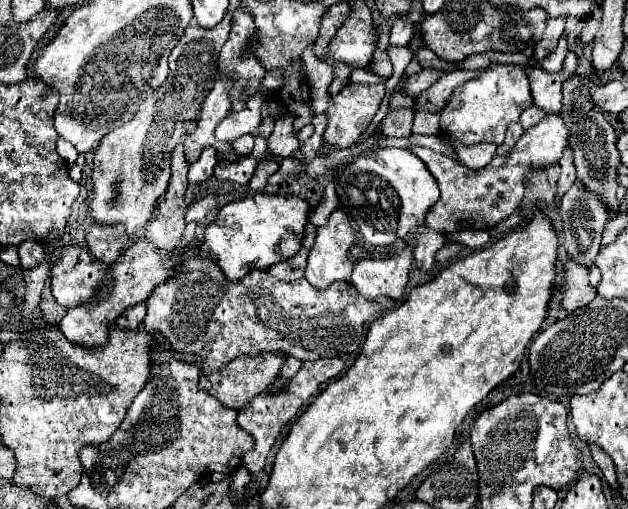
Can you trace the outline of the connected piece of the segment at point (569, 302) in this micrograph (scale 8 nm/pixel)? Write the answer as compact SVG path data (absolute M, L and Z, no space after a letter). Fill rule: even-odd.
M569 260L565 264L565 290L563 290L563 310L573 312L587 306L595 298L597 290L589 284L589 272L579 262Z

